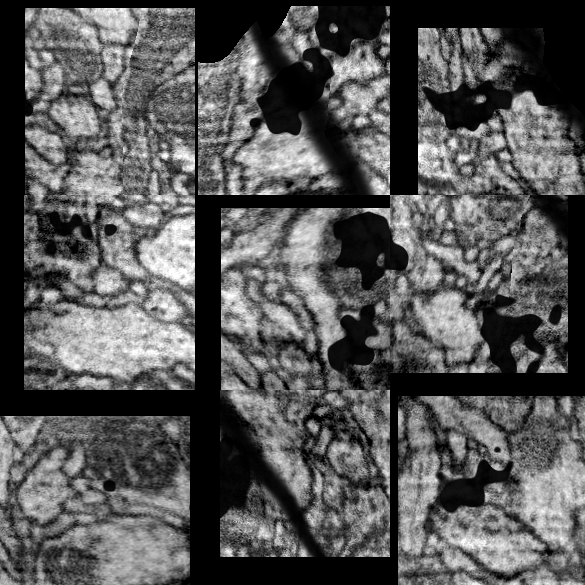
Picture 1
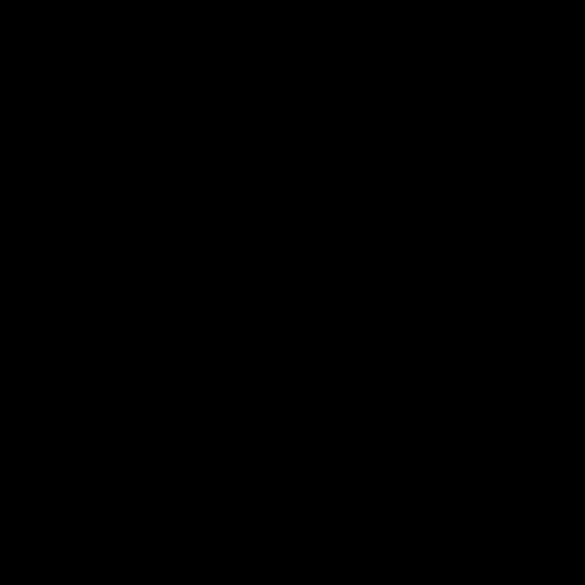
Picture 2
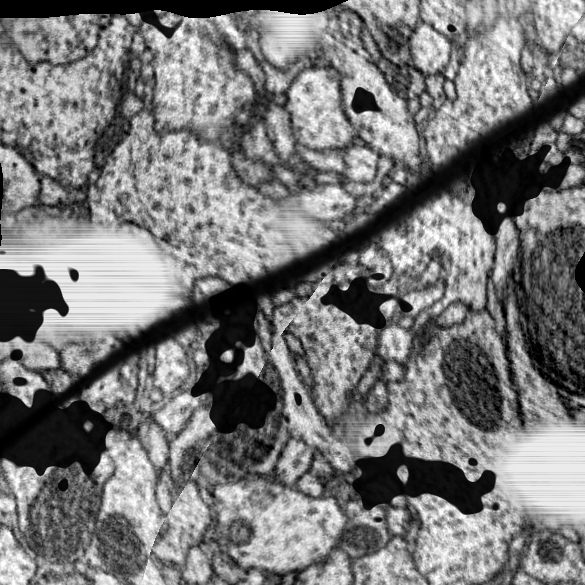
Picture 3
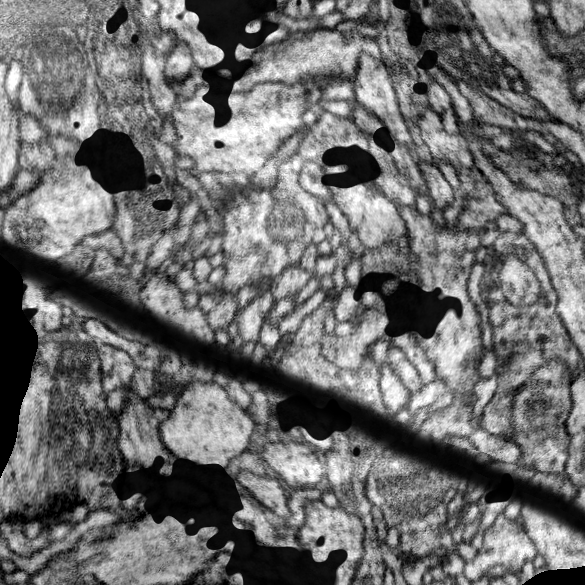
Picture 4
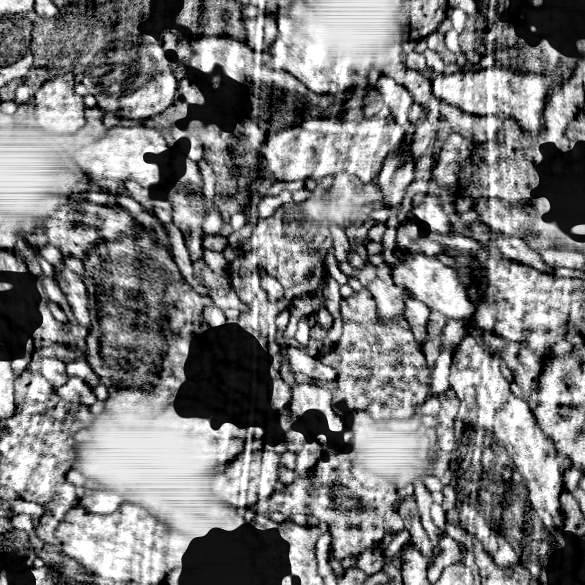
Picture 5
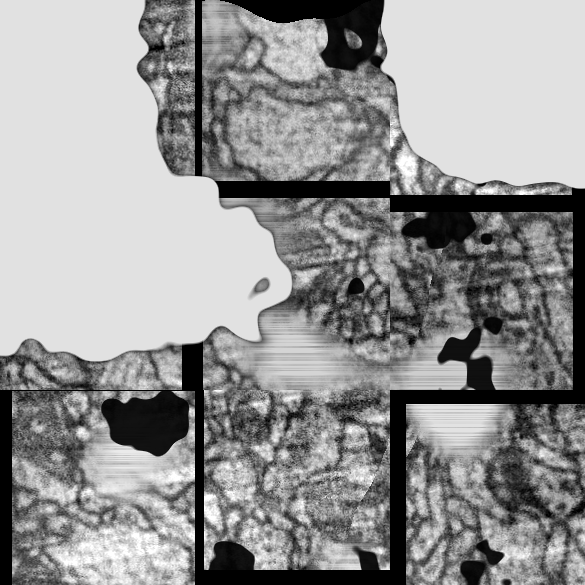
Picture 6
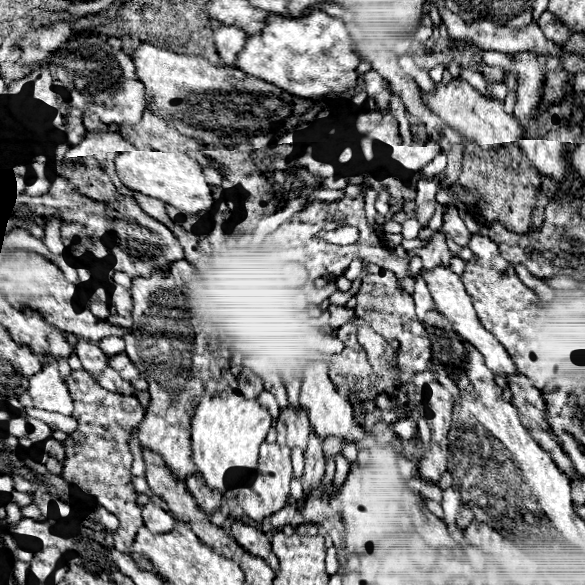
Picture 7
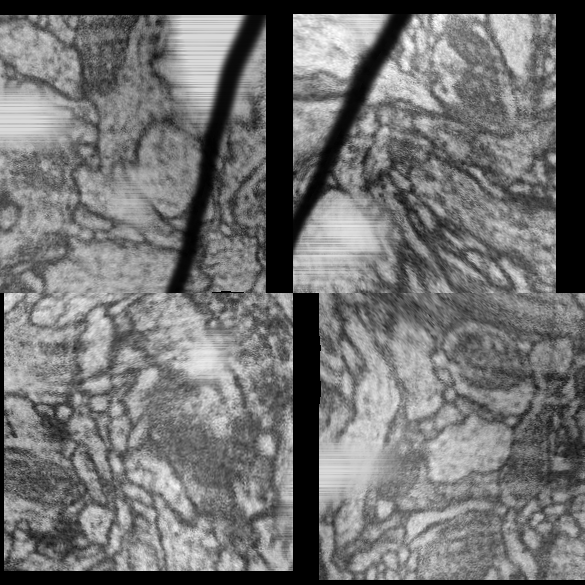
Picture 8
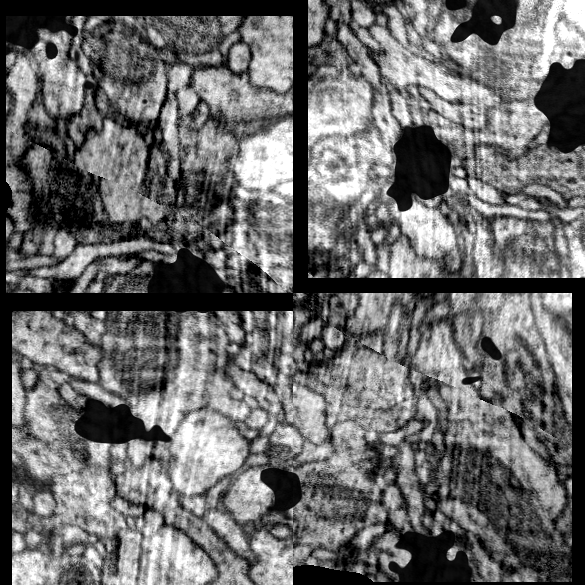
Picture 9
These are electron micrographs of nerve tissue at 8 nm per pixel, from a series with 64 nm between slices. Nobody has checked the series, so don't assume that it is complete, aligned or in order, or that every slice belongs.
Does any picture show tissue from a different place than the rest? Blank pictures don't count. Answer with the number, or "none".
3

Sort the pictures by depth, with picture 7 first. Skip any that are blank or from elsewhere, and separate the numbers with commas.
7, 5, 9, 8, 6, 4, 1

